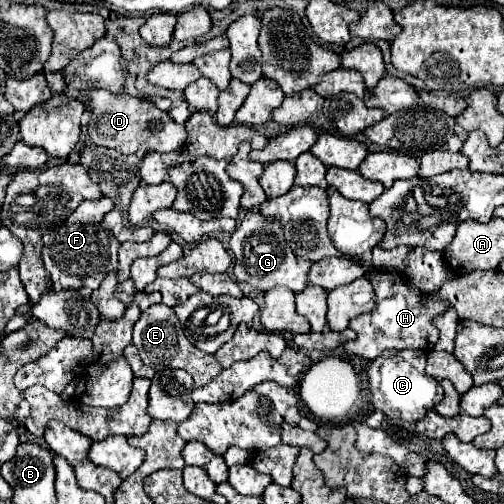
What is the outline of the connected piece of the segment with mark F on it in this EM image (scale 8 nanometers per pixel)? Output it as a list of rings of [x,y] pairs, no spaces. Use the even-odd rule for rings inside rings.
[[[109,198],[83,200],[77,210],[59,226],[49,228],[43,236],[43,262],[51,282],[61,290],[97,290],[105,274],[117,270],[117,250],[121,242],[103,226],[103,216],[113,208]]]

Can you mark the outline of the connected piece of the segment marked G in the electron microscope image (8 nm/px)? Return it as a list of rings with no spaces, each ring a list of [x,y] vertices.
[[[247,212],[243,222],[233,230],[229,248],[235,256],[235,266],[233,274],[239,282],[247,282],[257,290],[271,290],[273,286],[285,286],[289,290],[303,292],[307,286],[307,274],[311,268],[309,260],[295,258],[293,250],[289,250],[285,238],[283,238],[283,228],[277,222],[277,218],[265,218],[259,212]]]

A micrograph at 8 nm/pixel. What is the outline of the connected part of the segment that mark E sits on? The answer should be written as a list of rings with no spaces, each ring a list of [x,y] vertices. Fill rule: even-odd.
[[[155,304],[141,314],[141,318],[133,326],[133,344],[139,350],[139,356],[147,366],[151,366],[153,370],[181,368],[181,370],[185,370],[193,376],[195,388],[209,384],[223,370],[213,354],[205,354],[205,352],[201,352],[199,348],[195,348],[193,344],[187,342],[175,312],[165,304]]]

